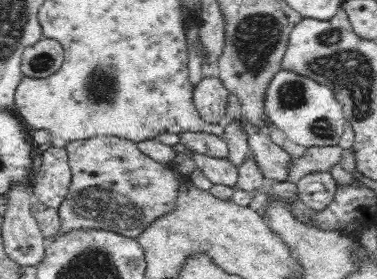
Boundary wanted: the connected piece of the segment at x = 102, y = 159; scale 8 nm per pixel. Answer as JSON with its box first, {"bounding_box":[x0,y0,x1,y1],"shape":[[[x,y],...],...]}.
{"bounding_box":[55,136,182,239],"shape":[[[98,136],[87,140],[68,142],[65,146],[65,150],[69,155],[69,166],[72,172],[71,184],[67,196],[57,208],[60,227],[55,237],[65,236],[68,232],[84,228],[85,230],[112,230],[112,233],[119,233],[122,236],[136,239],[145,229],[148,229],[149,225],[152,225],[154,220],[158,220],[160,216],[171,212],[176,207],[177,197],[179,196],[179,181],[182,179],[182,174],[174,170],[171,164],[154,161],[151,157],[148,157],[148,154],[142,153],[139,145],[134,140],[127,140],[116,136]]]}

